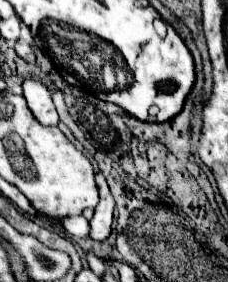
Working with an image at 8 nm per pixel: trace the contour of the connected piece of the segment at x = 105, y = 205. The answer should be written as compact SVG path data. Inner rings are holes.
M97 169L97 185L99 185L99 205L95 209L95 215L91 219L91 239L105 241L111 233L111 223L113 223L113 209L115 209L115 199L111 195L111 189L103 177L103 173Z

